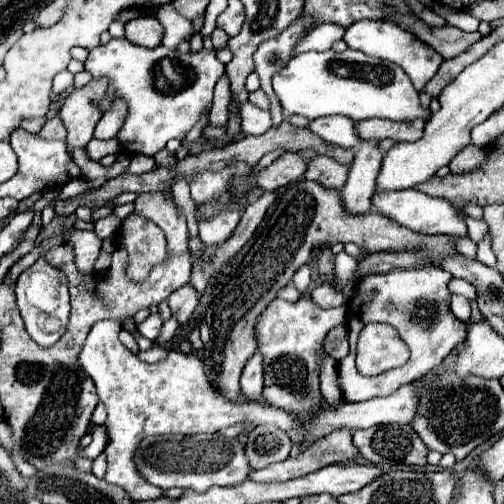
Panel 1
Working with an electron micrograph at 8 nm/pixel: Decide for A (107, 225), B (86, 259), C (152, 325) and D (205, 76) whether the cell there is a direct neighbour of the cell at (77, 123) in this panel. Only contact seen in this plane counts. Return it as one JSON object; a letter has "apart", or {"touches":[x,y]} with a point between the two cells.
{"A":"apart","B":"apart","C":"apart","D":{"touches":[106,90]}}

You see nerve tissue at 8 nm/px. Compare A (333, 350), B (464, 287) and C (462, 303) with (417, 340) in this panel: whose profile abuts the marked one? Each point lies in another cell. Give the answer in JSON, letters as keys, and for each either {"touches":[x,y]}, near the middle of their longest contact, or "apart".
{"A":{"touches":[349,344]},"B":{"touches":[448,286]},"C":{"touches":[454,313]}}

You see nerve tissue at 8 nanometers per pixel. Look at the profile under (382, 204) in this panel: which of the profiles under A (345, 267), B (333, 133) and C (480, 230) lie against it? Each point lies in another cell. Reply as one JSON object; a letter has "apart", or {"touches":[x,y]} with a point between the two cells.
{"A":"apart","B":"apart","C":{"touches":[466,225]}}

